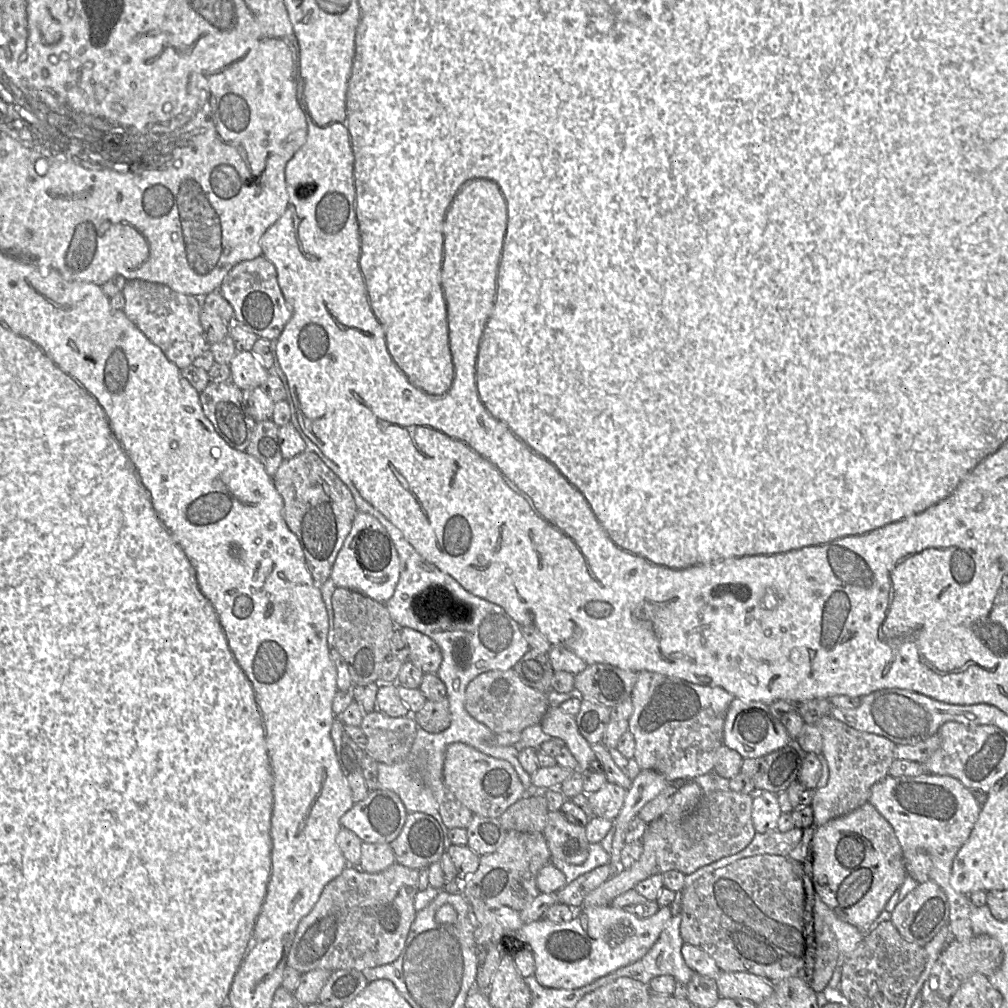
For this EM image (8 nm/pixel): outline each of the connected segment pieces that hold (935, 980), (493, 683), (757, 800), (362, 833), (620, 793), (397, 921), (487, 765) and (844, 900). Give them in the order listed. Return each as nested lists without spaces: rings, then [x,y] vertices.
[[[974,935],[967,942],[951,939],[934,964],[919,994],[924,1004],[949,1005],[952,996],[971,975],[980,973],[989,977],[1000,968],[1002,961],[1003,951],[1000,943],[988,935]]]
[[[513,668],[491,670],[476,676],[467,685],[464,707],[478,722],[493,733],[518,731],[540,724],[549,706],[547,694],[527,686]]]
[[[768,791],[753,794],[752,823],[757,833],[776,830],[781,814],[777,794]]]
[[[390,790],[370,791],[365,799],[353,805],[341,818],[342,827],[353,831],[366,843],[390,843],[396,839],[407,817],[406,808],[399,796]]]
[[[608,782],[596,792],[587,794],[593,815],[613,820],[621,810],[626,794],[626,789]]]
[[[395,863],[387,869],[368,873],[347,865],[324,887],[312,910],[299,922],[288,953],[287,966],[304,974],[314,969],[362,971],[395,961],[406,941],[415,918],[414,900],[418,890],[419,870]]]
[[[462,742],[447,746],[443,780],[454,796],[474,815],[498,818],[510,805],[522,798],[526,790],[512,765],[503,759],[484,754]]]
[[[869,802],[822,825],[806,860],[820,882],[821,898],[831,911],[862,932],[868,932],[907,877],[903,851],[887,820]]]

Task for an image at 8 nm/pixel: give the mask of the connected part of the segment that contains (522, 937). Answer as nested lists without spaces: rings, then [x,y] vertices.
[[[470,900],[469,905],[471,909],[473,910],[476,919],[480,925],[490,927],[492,932],[493,932],[493,942],[492,943],[501,943],[502,939],[504,938],[505,941],[512,942],[512,946],[518,945],[519,947],[524,947],[525,949],[528,948],[534,957],[535,961],[535,972],[534,972],[534,977],[537,979],[537,981],[544,987],[547,988],[556,988],[556,989],[576,989],[576,988],[581,988],[585,985],[588,985],[595,980],[597,980],[600,977],[603,977],[605,975],[608,975],[609,973],[623,967],[629,964],[632,964],[642,958],[649,950],[650,948],[655,944],[657,939],[659,938],[662,930],[665,928],[666,924],[672,917],[671,911],[669,909],[669,906],[663,906],[659,907],[658,911],[648,917],[648,918],[638,918],[635,915],[626,912],[624,910],[621,910],[619,908],[613,907],[611,904],[607,905],[601,905],[601,906],[590,906],[590,907],[580,907],[579,909],[575,909],[575,915],[574,917],[565,923],[553,923],[550,921],[547,921],[543,918],[530,922],[530,923],[524,923],[524,925],[519,929],[519,930],[509,930],[504,928],[495,918],[495,915],[493,913],[492,909],[489,909],[482,901],[480,900]]]

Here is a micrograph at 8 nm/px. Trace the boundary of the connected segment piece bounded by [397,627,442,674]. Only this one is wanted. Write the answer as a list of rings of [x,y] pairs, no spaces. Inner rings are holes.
[[[398,627],[404,641],[409,646],[408,661],[424,673],[437,673],[442,662],[439,646],[428,636],[408,627]]]

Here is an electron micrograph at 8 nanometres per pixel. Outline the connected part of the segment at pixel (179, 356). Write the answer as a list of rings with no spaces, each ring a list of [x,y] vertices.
[[[127,280],[122,292],[127,318],[179,369],[192,364],[210,346],[200,324],[202,303],[197,297],[144,280]]]

